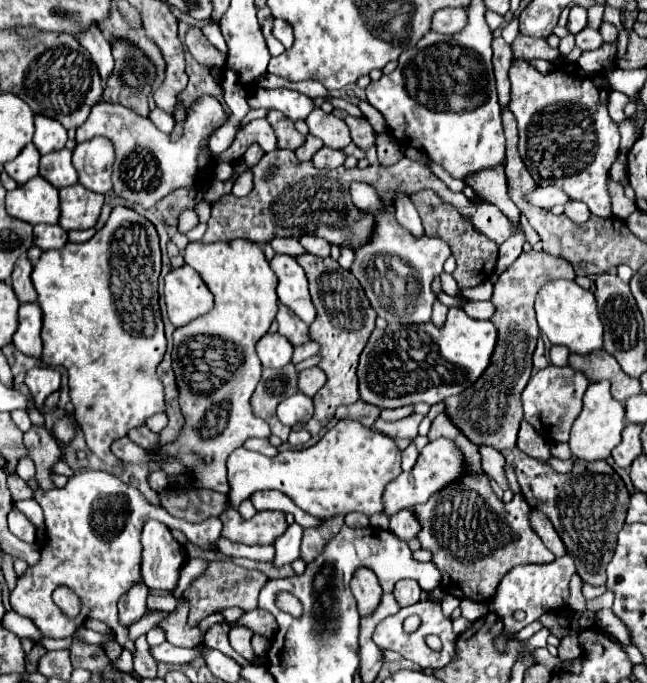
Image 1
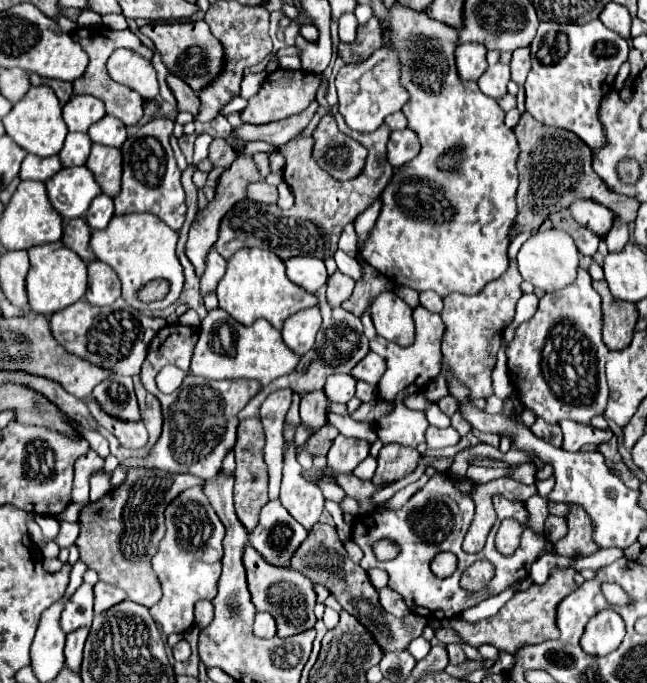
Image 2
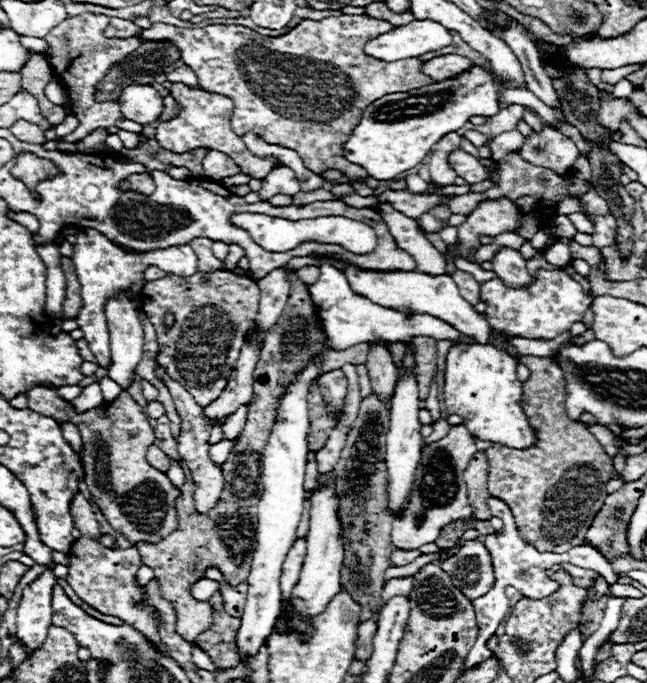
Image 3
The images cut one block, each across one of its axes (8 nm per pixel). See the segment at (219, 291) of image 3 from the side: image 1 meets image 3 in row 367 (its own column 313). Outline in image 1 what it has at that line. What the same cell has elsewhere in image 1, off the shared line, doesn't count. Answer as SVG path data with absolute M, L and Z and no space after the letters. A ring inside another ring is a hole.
M274 150L264 154L262 160L254 166L254 188L244 198L234 198L232 194L224 196L222 202L212 204L212 216L208 220L208 230L204 234L204 242L228 242L234 238L246 238L256 244L268 244L276 236L282 238L300 238L302 234L314 234L318 238L326 238L328 242L340 248L362 248L366 238L370 240L370 232L374 232L374 220L366 216L366 212L358 212L354 202L350 200L350 184L366 182L374 184L378 192L382 192L382 200L386 200L386 208L390 212L396 210L394 192L402 192L412 196L424 188L434 190L442 196L444 202L452 204L478 234L502 244L510 236L510 220L492 204L486 202L470 202L464 194L452 192L444 182L440 182L428 168L416 164L408 158L402 158L394 166L368 166L364 170L356 168L334 168L334 170L318 170L312 160L300 162L292 150ZM270 166L278 166L278 172L272 180L266 178Z

